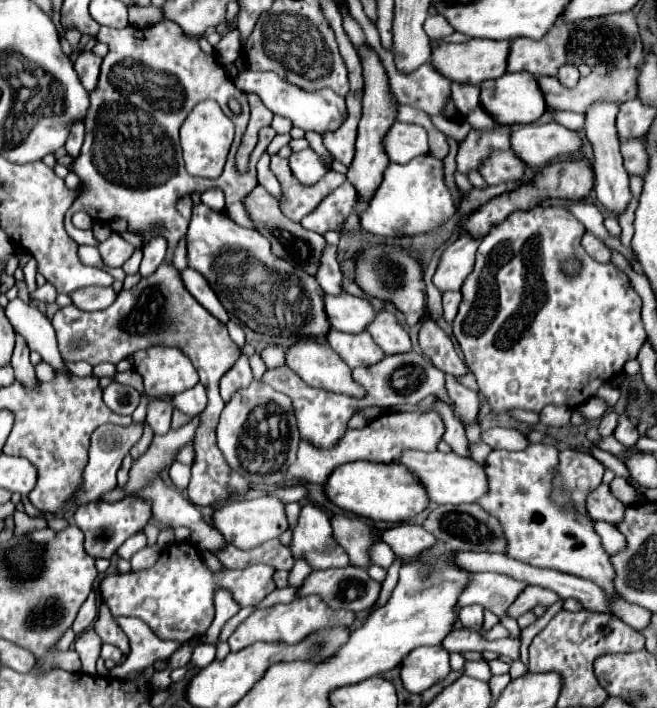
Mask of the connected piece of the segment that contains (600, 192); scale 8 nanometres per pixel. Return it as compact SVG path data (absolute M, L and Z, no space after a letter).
M597 103L593 105L585 115L585 133L593 145L593 165L595 165L595 195L597 201L615 215L621 215L627 211L629 201L631 201L631 189L629 189L629 175L623 167L623 157L619 153L619 137L615 129L615 119L617 119L619 105L617 103Z

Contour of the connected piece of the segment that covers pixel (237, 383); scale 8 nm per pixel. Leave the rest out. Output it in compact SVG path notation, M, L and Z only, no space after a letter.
M241 355L239 361L221 379L223 401L229 403L231 395L243 387L249 387L251 381L253 381L253 375L251 375L251 367L249 367L249 359L247 359L247 355Z

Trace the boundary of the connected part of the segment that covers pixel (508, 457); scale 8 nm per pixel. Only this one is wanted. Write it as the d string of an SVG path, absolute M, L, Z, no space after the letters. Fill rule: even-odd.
M537 443L529 445L523 451L491 451L487 457L487 477L489 477L489 493L481 497L477 503L489 511L493 517L497 517L503 525L505 537L507 537L507 555L511 559L529 563L533 567L547 567L555 569L561 573L571 573L571 575L581 575L583 579L595 581L599 587L603 587L611 597L619 597L613 589L613 567L609 563L607 551L603 551L603 545L599 543L599 535L595 535L595 521L589 519L589 515L583 515L575 511L575 507L559 507L551 495L553 495L553 479L557 475L557 465L559 465L559 449L553 445Z

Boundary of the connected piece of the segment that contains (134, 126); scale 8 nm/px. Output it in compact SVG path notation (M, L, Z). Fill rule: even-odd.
M165 21L165 23L155 23L155 27L143 27L143 29L131 27L131 25L123 27L123 29L101 27L97 39L105 41L109 45L109 55L103 59L101 75L99 75L99 83L97 83L95 91L89 93L91 105L85 115L85 143L81 147L79 157L75 157L71 163L71 171L81 179L81 193L79 193L79 199L69 207L69 211L65 215L65 231L69 233L69 237L77 241L77 231L71 223L73 213L87 211L91 215L91 219L95 219L95 221L111 221L117 217L127 219L129 231L135 235L141 235L143 243L147 243L147 239L153 239L155 235L163 235L167 239L169 251L175 251L179 239L187 233L188 229L188 221L184 220L175 209L177 199L185 193L207 191L209 187L223 189L225 201L227 201L225 211L231 215L231 219L239 221L239 225L243 225L243 227L255 227L243 207L243 197L257 185L255 165L277 133L273 127L261 129L261 141L255 147L253 157L251 157L251 169L247 171L247 175L239 175L235 171L235 151L237 151L243 131L249 123L247 95L235 87L235 83L227 77L227 73L221 69L221 65L217 63L215 57L209 57L203 53L203 49L199 47L199 37L185 35L185 31L177 23ZM229 97L239 99L239 103L243 107L241 115L231 113L231 109L227 107ZM205 99L215 99L221 105L223 113L235 123L235 139L230 147L225 169L223 169L221 177L217 177L217 179L199 179L195 175L187 175L187 169L185 169L185 163L181 157L181 147L179 147L179 127L183 123L185 113L189 113L199 101L205 101Z

